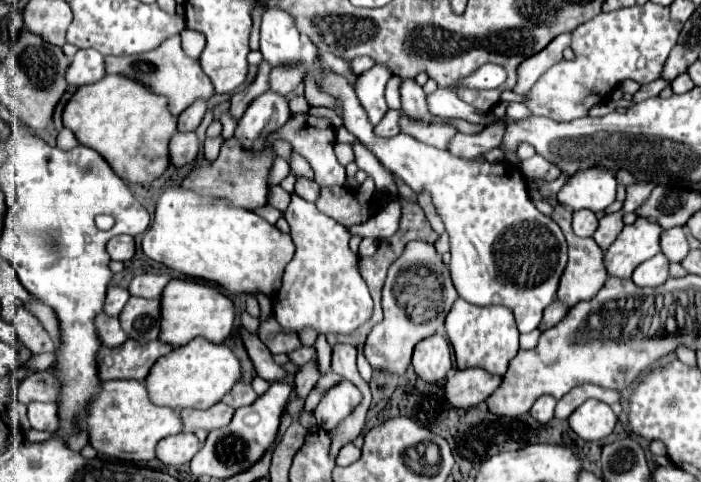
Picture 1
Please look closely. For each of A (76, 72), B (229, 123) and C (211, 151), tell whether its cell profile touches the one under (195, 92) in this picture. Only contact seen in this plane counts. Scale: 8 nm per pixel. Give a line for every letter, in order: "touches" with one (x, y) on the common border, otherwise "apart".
A: touches (104, 65)
B: apart
C: apart

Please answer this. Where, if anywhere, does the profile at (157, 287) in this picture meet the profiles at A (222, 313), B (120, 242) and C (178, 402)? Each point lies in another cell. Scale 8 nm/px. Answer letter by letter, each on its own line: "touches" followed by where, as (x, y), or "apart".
A: touches (166, 285)
B: apart
C: apart

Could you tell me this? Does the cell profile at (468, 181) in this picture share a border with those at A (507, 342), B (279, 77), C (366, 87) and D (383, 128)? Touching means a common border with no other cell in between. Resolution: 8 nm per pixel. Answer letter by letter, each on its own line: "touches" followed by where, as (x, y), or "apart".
A: touches (496, 304)
B: touches (292, 63)
C: touches (362, 107)
D: touches (381, 136)

